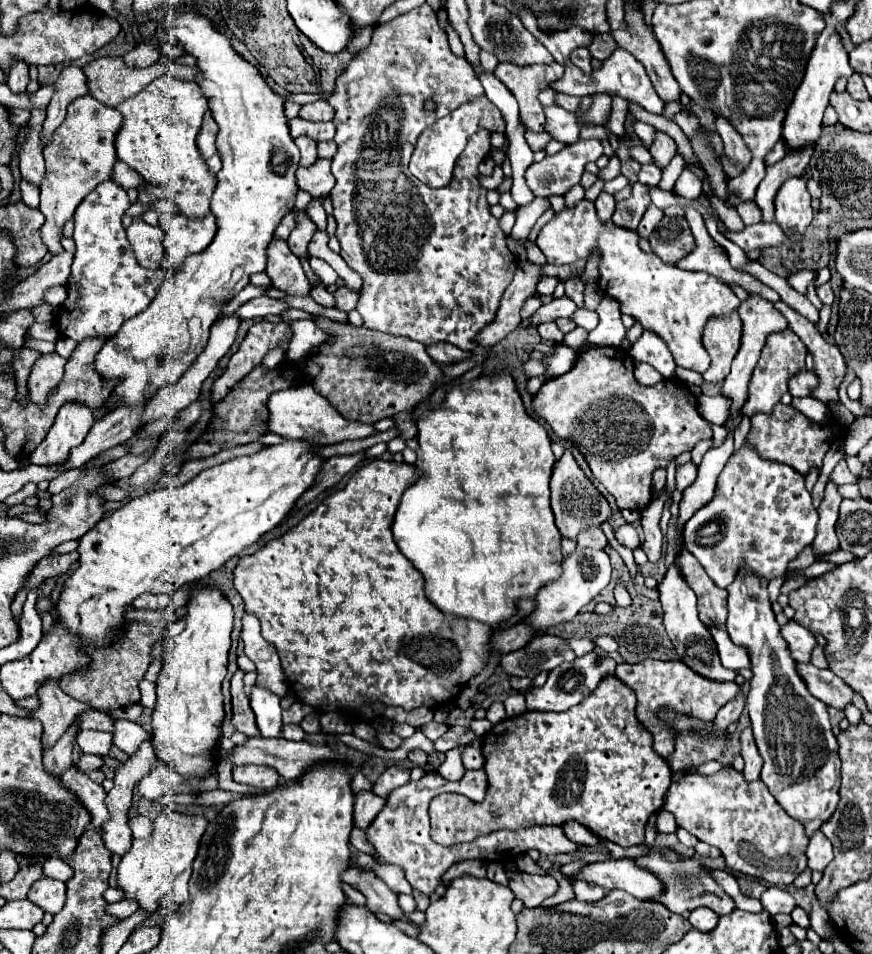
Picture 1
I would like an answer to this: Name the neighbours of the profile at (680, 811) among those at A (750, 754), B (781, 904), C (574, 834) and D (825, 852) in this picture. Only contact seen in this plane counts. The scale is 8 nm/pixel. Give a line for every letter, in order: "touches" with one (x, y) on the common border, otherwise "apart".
A: touches (746, 780)
B: touches (775, 885)
C: apart
D: touches (805, 853)

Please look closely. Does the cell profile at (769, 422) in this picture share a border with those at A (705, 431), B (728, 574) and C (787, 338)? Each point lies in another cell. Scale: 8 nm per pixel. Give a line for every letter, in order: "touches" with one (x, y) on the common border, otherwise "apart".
A: apart
B: touches (773, 461)
C: touches (765, 412)

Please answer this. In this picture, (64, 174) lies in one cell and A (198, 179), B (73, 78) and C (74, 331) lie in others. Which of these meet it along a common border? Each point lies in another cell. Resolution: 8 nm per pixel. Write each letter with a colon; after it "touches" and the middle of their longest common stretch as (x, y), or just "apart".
A: touches (117, 132)
B: touches (64, 116)
C: touches (88, 194)

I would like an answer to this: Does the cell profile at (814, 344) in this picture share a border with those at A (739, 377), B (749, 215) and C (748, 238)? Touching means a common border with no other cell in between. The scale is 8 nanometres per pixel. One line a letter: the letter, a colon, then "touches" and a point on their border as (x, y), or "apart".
A: touches (782, 314)
B: apart
C: apart

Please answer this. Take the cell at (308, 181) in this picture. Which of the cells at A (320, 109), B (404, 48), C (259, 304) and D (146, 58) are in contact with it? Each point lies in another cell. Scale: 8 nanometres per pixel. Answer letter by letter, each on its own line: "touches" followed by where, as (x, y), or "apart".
A: apart
B: touches (332, 175)
C: apart
D: apart

